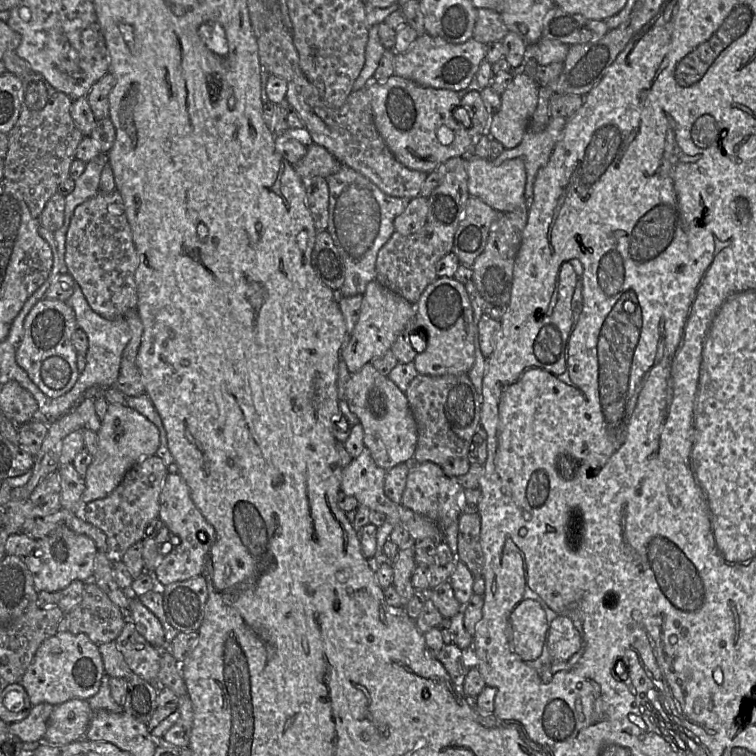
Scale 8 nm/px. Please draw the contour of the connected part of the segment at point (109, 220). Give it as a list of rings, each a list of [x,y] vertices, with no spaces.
[[[117,190],[98,192],[75,208],[66,233],[64,262],[91,309],[101,317],[123,318],[128,311],[136,309],[138,256],[124,201]]]

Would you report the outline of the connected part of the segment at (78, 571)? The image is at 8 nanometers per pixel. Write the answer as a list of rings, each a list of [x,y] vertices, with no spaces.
[[[62,525],[49,535],[36,540],[34,550],[24,558],[24,562],[32,575],[37,592],[57,592],[74,580],[85,582],[92,579],[97,551],[90,537],[75,533]]]

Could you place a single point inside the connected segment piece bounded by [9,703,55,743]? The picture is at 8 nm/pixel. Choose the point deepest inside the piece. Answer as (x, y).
(33, 728)

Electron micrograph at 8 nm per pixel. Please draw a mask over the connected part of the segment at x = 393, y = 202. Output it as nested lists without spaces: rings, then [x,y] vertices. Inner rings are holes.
[[[341,165],[326,181],[329,189],[327,231],[345,265],[345,280],[337,294],[341,297],[363,295],[368,283],[376,280],[378,252],[395,232],[394,220],[411,199],[385,194],[367,177],[346,165]]]

